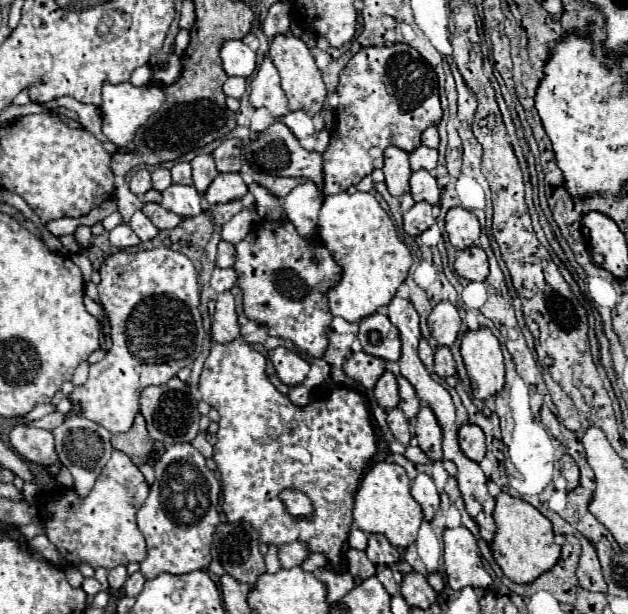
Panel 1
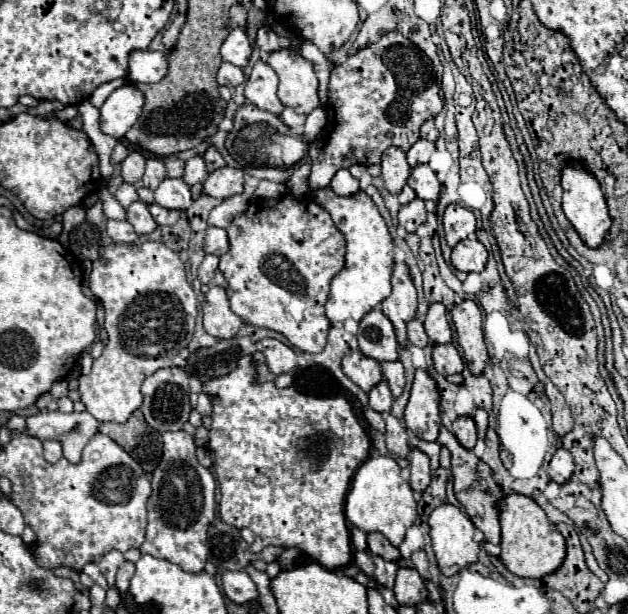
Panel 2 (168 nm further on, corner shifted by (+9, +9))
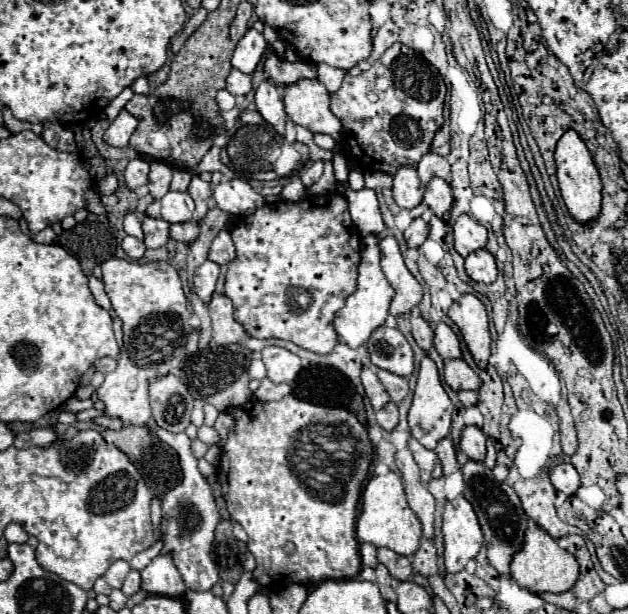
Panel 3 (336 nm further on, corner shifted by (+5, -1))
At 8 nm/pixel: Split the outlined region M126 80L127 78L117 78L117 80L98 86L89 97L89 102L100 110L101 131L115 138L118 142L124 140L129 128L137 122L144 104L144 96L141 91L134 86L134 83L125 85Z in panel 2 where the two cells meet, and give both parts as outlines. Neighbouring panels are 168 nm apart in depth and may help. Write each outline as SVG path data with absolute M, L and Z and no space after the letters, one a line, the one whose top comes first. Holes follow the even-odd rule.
M117 78L117 80L113 80L111 82L107 82L98 88L95 88L89 97L89 102L100 110L101 106L105 102L105 100L111 95L111 92L114 92L117 88L125 85L127 78Z
M134 83L117 88L100 108L100 126L104 134L124 140L129 128L137 122L144 104L144 96Z

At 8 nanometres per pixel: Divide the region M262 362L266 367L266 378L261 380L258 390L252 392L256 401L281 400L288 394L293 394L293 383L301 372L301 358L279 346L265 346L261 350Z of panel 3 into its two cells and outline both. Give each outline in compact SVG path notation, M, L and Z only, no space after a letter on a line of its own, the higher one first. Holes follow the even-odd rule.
M265 346L261 350L262 362L266 367L266 378L274 384L290 383L293 384L297 374L301 372L301 358L295 353L289 352L279 346Z
M263 378L260 382L261 386L258 390L252 392L252 399L256 399L256 401L276 401L288 394L293 394L293 384L274 384L269 378Z

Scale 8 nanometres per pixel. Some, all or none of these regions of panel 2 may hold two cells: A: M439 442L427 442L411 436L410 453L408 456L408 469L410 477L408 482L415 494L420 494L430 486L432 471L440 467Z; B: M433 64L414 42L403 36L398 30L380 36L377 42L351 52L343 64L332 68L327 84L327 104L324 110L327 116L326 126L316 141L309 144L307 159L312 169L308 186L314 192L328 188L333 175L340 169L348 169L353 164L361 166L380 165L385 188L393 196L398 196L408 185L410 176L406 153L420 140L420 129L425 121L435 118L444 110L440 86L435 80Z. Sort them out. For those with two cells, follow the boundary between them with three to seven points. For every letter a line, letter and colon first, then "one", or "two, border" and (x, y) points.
A: two, border (410, 447), (418, 447), (428, 455), (429, 469), (431, 471)
B: two, border (406, 152), (399, 147), (391, 145), (381, 155), (380, 164)

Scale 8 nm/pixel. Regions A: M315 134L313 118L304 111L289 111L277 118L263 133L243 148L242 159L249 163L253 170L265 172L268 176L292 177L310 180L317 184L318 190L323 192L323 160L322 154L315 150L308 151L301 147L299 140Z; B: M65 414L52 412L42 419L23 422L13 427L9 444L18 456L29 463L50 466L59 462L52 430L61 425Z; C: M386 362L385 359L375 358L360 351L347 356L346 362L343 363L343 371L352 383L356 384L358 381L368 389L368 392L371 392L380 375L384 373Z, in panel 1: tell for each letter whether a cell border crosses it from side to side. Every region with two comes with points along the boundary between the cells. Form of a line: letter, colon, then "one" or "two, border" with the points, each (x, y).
A: two, border (276, 120), (279, 120), (299, 139)
B: two, border (25, 423), (34, 427), (46, 428), (50, 432)
C: one

